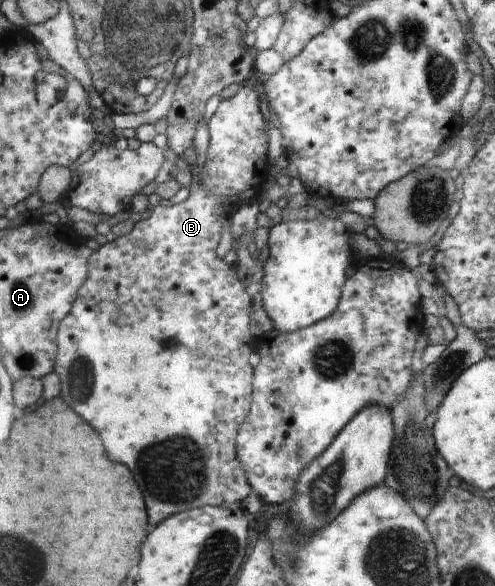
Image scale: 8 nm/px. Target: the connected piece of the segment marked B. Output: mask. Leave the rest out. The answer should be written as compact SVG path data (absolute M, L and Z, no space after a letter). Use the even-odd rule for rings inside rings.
M247 85L240 88L232 98L220 102L214 116L208 120L209 144L206 150L204 172L196 171L194 180L189 186L190 196L171 206L159 205L150 214L147 214L127 236L118 237L110 243L101 246L91 257L90 274L84 290L80 290L80 302L76 302L76 310L72 310L72 318L63 323L59 333L59 358L55 372L60 374L62 380L61 397L88 422L92 422L100 434L104 434L104 442L108 452L116 462L124 462L132 466L140 488L144 490L144 498L150 510L150 522L160 524L168 516L172 517L182 510L201 508L211 505L228 510L245 510L248 498L252 498L252 488L244 476L244 470L236 458L236 436L240 424L248 417L252 403L252 382L255 381L256 366L252 366L252 354L256 354L259 339L250 334L250 314L252 314L252 294L248 294L250 280L240 278L240 270L232 256L226 252L230 241L230 218L238 210L240 204L251 202L260 194L260 186L265 184L267 177L275 168L272 160L272 119L264 114L264 100L261 90L256 86Z

